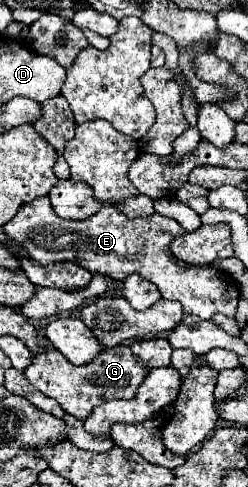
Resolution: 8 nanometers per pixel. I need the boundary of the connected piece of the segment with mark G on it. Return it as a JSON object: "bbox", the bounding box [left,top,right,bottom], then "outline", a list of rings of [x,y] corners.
{"bbox":[25,346,149,420],"outline":[[[127,346],[103,350],[93,362],[83,366],[69,364],[69,360],[65,360],[65,356],[53,348],[47,352],[35,352],[33,362],[25,368],[27,380],[37,390],[55,398],[67,414],[73,414],[79,420],[85,420],[91,410],[103,402],[109,402],[113,398],[133,398],[137,386],[143,382],[147,372],[149,370]]]}

